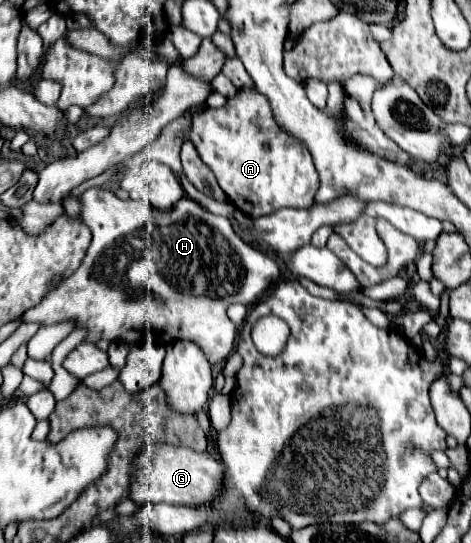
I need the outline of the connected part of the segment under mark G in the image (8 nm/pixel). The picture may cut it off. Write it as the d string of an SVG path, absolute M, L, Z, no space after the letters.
M147 443L143 455L137 457L135 481L131 485L131 499L135 503L169 503L169 505L183 505L183 507L207 507L211 505L221 493L225 469L223 463L195 451L187 451L183 447L167 447L157 443Z

